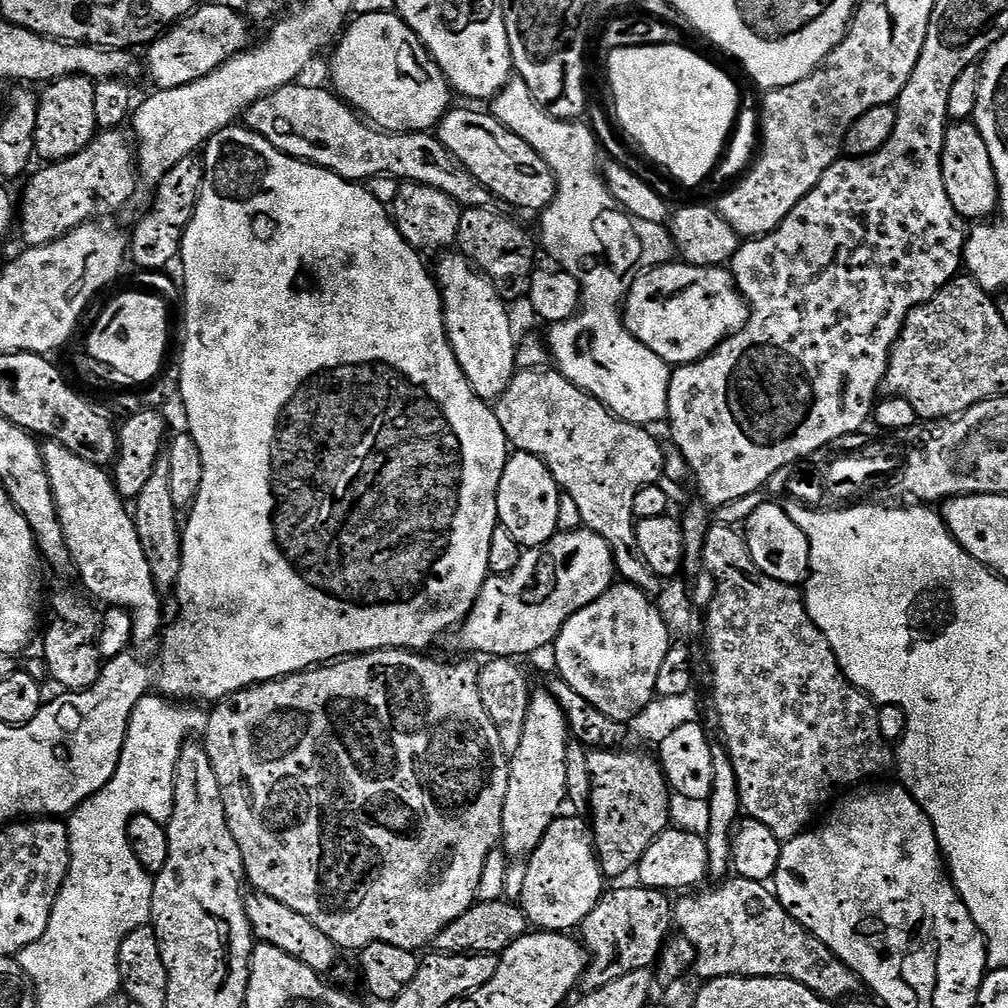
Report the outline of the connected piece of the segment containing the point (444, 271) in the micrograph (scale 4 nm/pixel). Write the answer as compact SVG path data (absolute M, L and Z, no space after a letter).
M452 254L441 255L440 265L434 268L434 276L444 301L444 325L448 331L448 341L474 394L479 400L495 402L504 393L506 386L510 386L512 377L518 371L518 336L512 333L512 320L508 317L509 305L496 285L477 270L472 261L459 254L448 255Z

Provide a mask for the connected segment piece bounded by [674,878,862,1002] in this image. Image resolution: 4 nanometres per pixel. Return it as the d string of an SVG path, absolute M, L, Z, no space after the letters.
M728 878L723 881L721 888L712 888L709 892L697 891L695 894L684 894L675 901L674 904L674 924L678 929L679 935L683 939L690 942L690 946L696 951L696 962L694 965L695 971L700 971L704 975L705 981L713 980L714 978L722 978L723 976L789 976L794 982L802 982L802 986L806 986L810 990L814 990L822 998L833 1002L844 1000L847 996L855 997L856 991L861 991L860 976L854 974L854 970L850 970L850 966L846 966L846 962L842 962L842 958L838 958L838 954L834 954L830 950L830 946L826 946L813 932L807 932L803 926L797 922L790 913L781 906L780 901L776 899L775 891L767 883L758 880L742 880L739 878Z

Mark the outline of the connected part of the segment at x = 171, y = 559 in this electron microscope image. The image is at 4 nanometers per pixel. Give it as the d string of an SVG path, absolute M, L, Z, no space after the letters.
M162 454L156 463L154 474L146 482L142 494L134 497L134 519L146 562L150 562L150 574L161 593L171 593L180 582L184 546L182 543L182 520L174 506L174 493L170 490L170 458Z

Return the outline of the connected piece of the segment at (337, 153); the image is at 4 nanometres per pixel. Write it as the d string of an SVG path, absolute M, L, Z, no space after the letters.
M305 82L287 84L270 94L266 94L261 100L247 108L242 117L243 127L251 132L257 132L259 136L267 140L279 152L285 152L287 156L293 156L296 160L305 160L308 164L316 164L320 168L330 170L338 174L343 180L353 182L367 182L376 176L393 176L401 182L425 184L434 186L434 190L442 190L442 194L450 194L454 202L458 202L461 209L487 208L493 203L494 197L474 174L470 174L456 161L442 146L442 142L428 132L386 132L371 123L365 122L349 105L345 104L335 91L324 88L311 88Z

